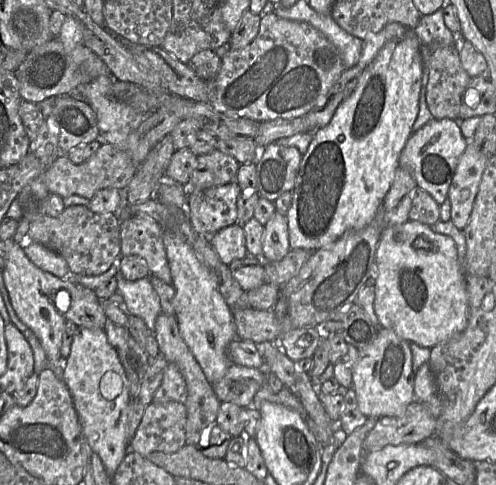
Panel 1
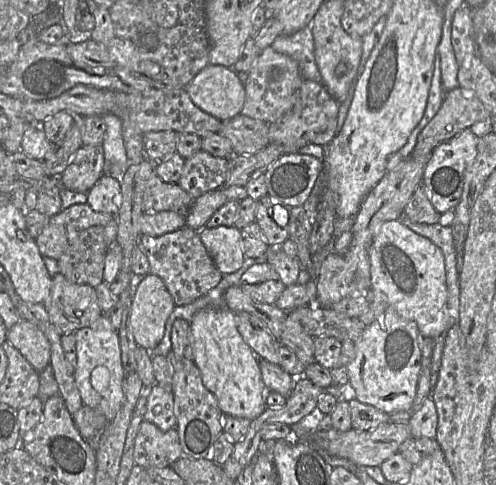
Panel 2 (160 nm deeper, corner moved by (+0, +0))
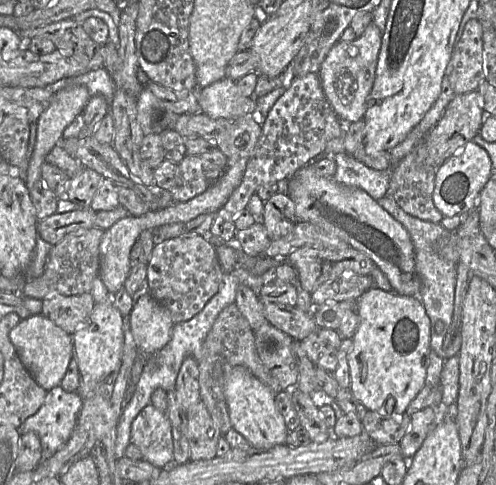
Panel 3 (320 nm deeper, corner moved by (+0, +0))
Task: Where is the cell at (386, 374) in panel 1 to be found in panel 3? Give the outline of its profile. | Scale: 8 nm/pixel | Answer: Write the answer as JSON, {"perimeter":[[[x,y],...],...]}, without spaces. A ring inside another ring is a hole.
{"perimeter":[[[371,288],[357,300],[360,324],[348,353],[350,391],[368,410],[403,415],[424,386],[431,350],[431,323],[418,297]]]}

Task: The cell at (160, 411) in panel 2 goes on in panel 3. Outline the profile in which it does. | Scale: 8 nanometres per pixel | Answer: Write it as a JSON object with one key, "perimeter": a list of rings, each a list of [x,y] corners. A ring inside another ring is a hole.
{"perimeter":[[[152,403],[144,407],[133,420],[130,442],[139,448],[142,460],[153,466],[167,469],[170,465],[176,465],[167,412],[161,412]]]}

